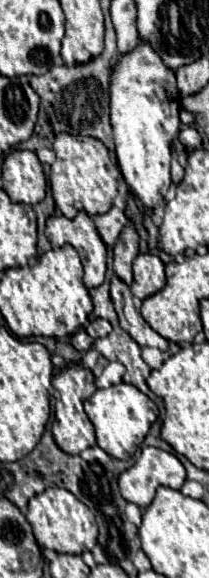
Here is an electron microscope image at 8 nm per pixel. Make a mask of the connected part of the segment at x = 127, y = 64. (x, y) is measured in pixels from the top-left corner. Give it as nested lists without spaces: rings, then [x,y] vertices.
[[[139,44],[133,52],[121,56],[121,60],[111,68],[111,128],[115,138],[115,154],[119,160],[121,174],[129,186],[129,190],[139,200],[141,208],[151,212],[159,206],[163,196],[171,186],[169,164],[171,164],[171,140],[179,134],[179,108],[181,96],[175,84],[175,74],[163,66],[159,54],[149,44]]]

